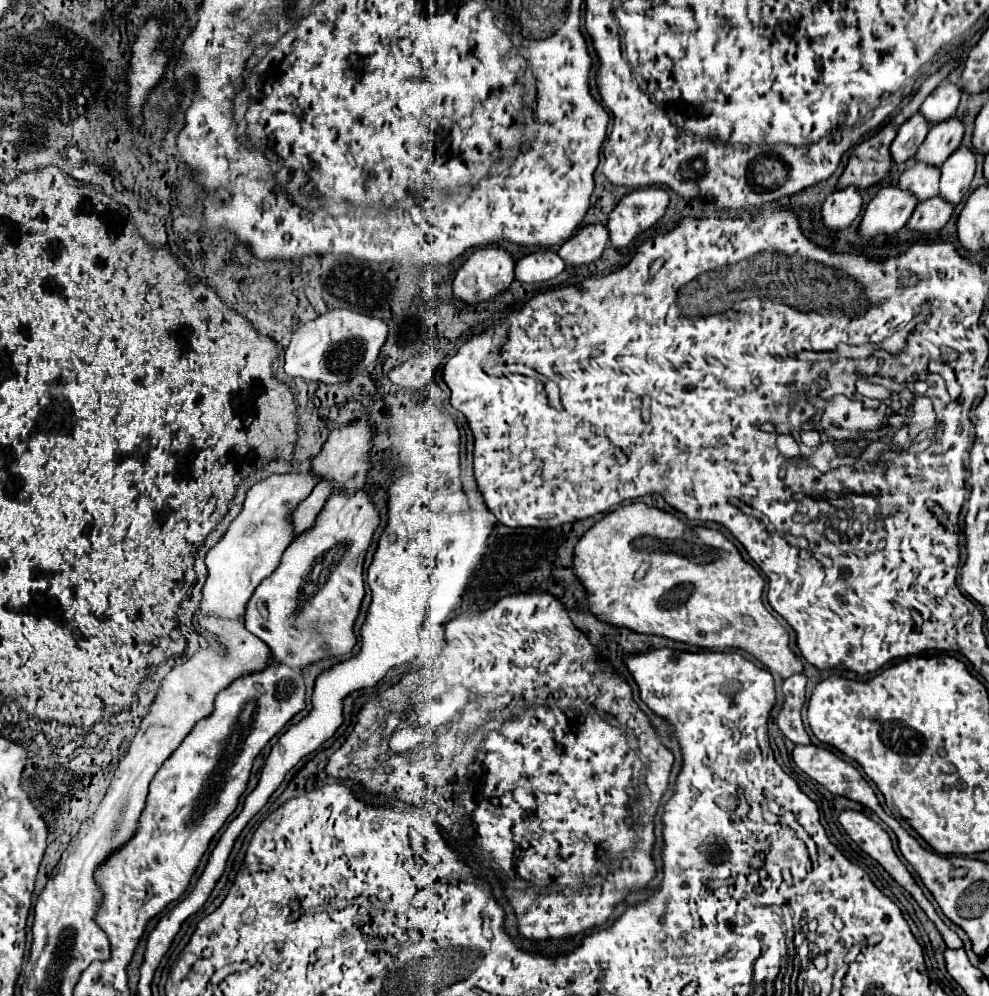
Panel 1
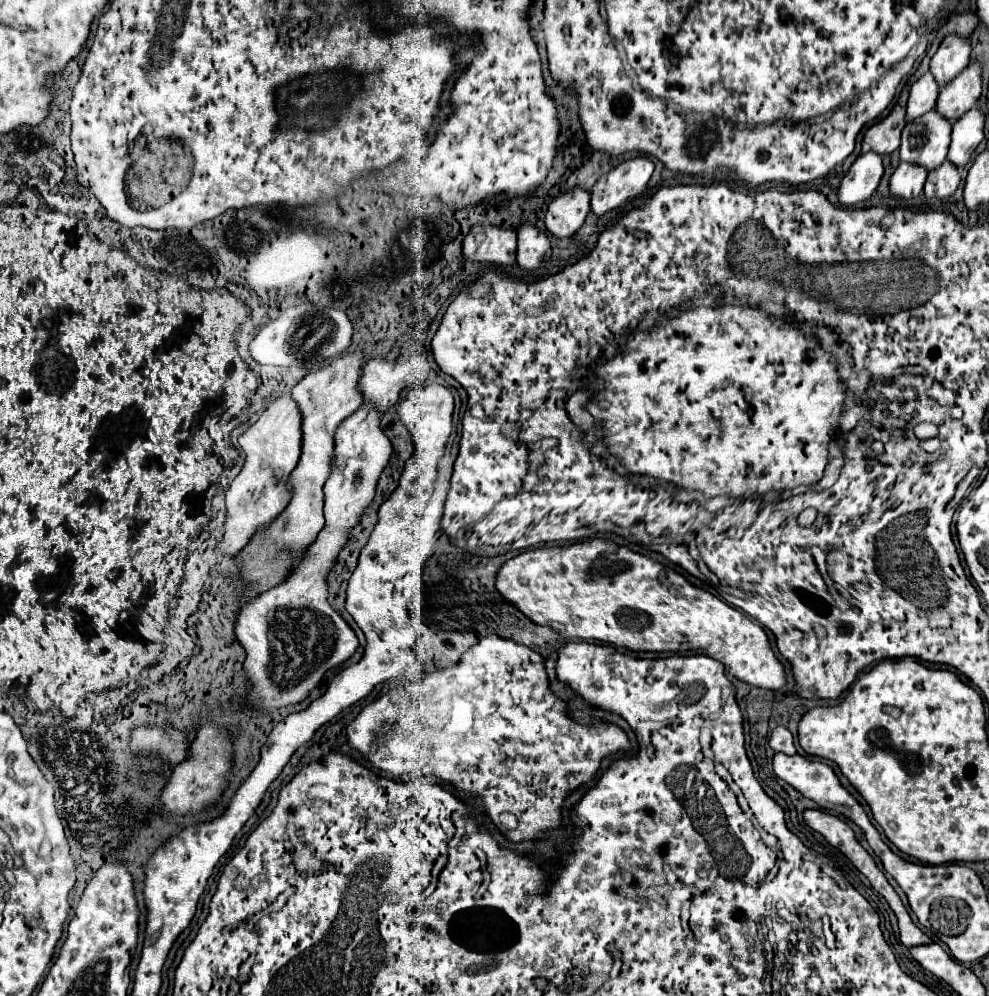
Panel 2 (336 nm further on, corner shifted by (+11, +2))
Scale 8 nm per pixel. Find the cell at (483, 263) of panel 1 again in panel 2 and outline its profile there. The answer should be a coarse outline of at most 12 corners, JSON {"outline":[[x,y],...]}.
{"outline":[[472,226],[464,256],[476,262],[514,264],[516,232]]}

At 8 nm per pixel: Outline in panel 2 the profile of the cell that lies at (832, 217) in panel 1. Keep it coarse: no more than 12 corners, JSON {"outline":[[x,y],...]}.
{"outline":[[860,154],[840,184],[840,204],[868,200],[878,188],[884,162]]}

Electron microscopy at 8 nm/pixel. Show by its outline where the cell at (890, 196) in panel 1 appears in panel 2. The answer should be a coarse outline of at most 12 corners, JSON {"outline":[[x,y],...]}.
{"outline":[[900,162],[890,178],[892,194],[914,198],[922,192],[928,168]]}

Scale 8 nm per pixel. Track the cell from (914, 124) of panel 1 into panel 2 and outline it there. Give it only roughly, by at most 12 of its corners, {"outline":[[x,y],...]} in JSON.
{"outline":[[930,70],[912,86],[908,120],[936,106],[940,86]]}

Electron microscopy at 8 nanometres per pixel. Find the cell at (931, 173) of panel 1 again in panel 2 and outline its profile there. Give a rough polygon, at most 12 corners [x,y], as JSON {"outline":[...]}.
{"outline":[[934,108],[906,124],[900,158],[938,168],[952,122]]}

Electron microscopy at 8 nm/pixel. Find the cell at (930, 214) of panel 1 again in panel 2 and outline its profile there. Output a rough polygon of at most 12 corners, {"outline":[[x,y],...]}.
{"outline":[[946,160],[930,170],[924,194],[946,198],[960,184],[960,172]]}

